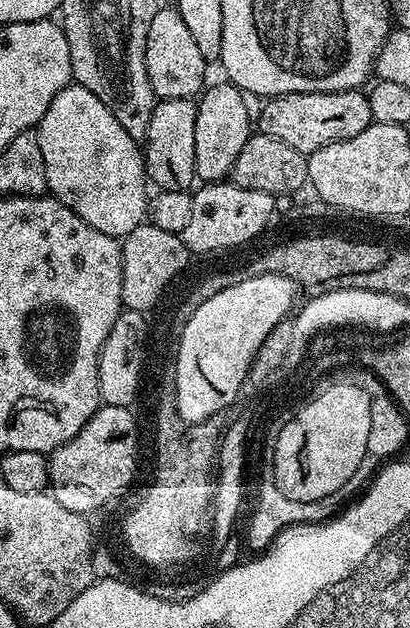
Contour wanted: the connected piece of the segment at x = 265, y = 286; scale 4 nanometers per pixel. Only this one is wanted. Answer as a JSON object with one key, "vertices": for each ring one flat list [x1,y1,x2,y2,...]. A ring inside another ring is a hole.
{"vertices":[[279,273,249,278,207,298,188,320,184,321,184,328,181,329,176,343,176,359,177,370,181,376,181,382,177,385,178,413,186,424,202,424,205,420,211,420,215,413,223,411,236,398,252,365,247,357,256,356,275,326,294,311,293,289,294,282]]}

